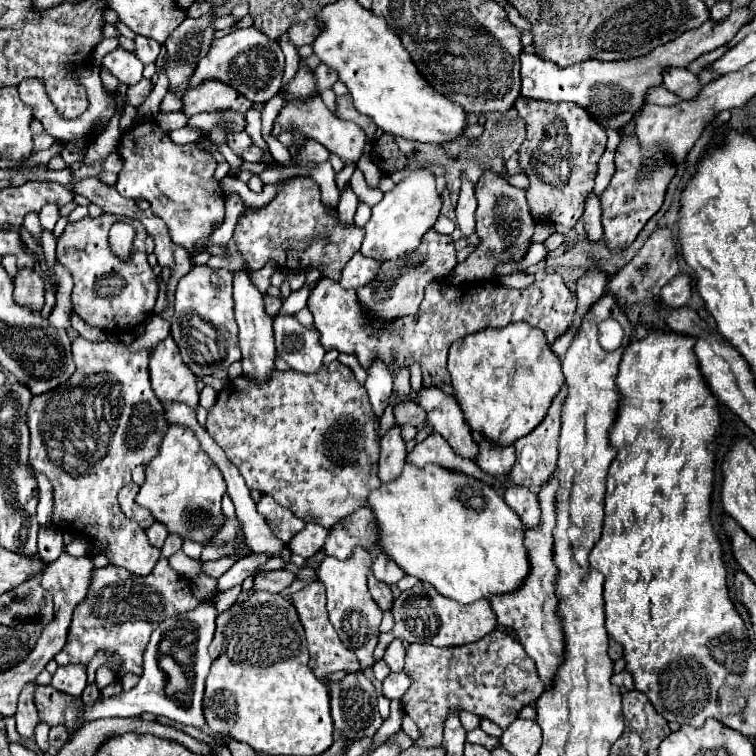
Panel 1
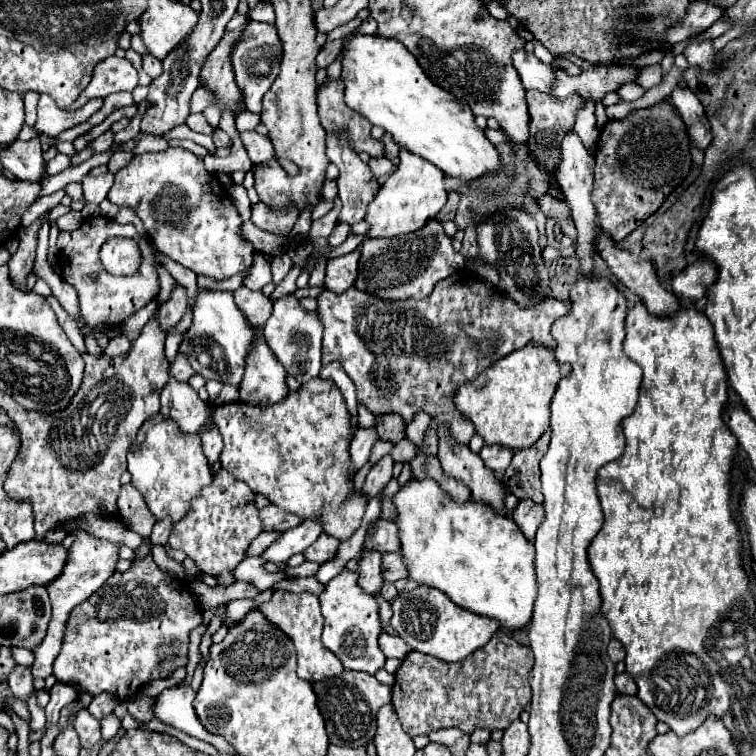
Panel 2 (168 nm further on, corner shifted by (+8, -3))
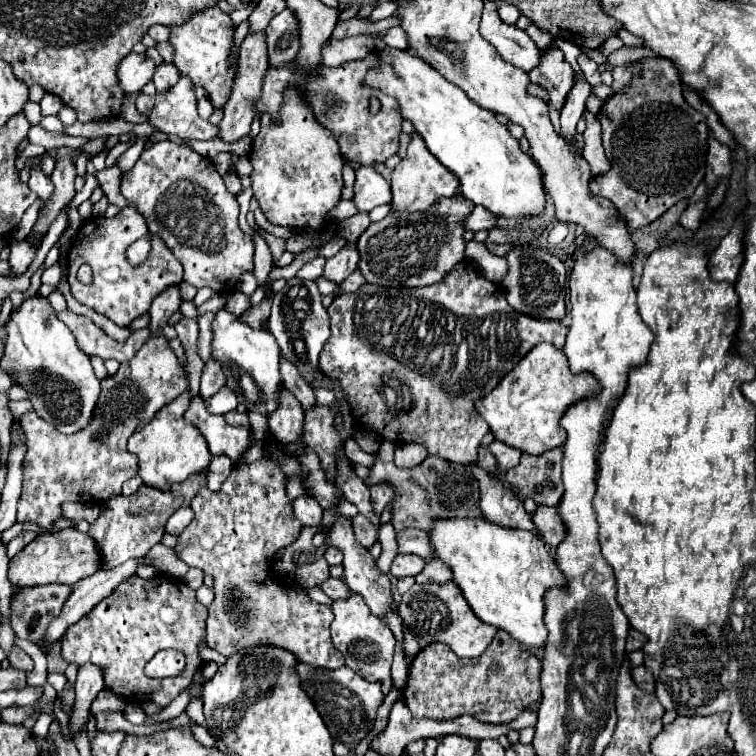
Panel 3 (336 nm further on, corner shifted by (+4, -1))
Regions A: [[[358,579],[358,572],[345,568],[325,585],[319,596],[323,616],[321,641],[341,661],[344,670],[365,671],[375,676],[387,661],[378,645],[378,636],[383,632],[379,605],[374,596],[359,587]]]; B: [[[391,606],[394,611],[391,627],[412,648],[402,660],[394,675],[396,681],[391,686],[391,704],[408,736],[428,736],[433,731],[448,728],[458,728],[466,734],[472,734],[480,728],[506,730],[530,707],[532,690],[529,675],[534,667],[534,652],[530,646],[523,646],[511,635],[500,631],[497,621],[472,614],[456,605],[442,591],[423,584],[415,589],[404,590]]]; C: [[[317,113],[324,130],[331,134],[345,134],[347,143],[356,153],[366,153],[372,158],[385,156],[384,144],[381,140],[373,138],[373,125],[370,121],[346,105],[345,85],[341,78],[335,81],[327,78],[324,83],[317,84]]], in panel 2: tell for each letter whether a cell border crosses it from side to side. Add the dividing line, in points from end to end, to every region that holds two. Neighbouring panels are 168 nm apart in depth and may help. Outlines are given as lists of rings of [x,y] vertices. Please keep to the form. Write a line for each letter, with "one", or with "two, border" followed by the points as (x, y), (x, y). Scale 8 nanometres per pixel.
A: one
B: two, border (498, 630), (482, 646), (462, 660), (448, 661), (433, 654), (412, 650)
C: one

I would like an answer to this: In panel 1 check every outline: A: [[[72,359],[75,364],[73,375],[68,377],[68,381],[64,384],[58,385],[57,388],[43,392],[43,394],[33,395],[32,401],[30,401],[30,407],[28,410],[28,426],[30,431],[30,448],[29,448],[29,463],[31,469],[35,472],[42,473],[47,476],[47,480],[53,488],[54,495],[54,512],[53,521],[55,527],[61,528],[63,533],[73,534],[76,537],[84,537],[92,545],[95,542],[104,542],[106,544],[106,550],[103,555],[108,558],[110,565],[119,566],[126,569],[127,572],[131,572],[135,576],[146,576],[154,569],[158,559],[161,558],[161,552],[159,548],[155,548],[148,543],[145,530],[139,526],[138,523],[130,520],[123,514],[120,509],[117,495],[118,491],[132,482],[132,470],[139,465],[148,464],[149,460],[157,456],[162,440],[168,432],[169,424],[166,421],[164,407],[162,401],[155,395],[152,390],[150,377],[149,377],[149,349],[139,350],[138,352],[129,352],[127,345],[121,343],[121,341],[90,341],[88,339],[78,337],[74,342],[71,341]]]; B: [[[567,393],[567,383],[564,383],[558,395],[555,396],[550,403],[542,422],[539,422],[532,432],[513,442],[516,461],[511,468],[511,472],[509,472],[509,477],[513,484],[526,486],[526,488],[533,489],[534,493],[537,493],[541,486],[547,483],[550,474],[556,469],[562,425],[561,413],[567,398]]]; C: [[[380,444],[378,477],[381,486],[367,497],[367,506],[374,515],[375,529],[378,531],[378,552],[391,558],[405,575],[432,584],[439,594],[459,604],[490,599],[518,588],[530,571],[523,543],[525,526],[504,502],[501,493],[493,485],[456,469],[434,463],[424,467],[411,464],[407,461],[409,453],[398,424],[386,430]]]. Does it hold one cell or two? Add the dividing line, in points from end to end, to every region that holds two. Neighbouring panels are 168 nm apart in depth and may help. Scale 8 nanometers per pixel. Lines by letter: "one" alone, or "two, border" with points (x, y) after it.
A: one
B: one
C: two, border (407, 461), (395, 477), (381, 483)

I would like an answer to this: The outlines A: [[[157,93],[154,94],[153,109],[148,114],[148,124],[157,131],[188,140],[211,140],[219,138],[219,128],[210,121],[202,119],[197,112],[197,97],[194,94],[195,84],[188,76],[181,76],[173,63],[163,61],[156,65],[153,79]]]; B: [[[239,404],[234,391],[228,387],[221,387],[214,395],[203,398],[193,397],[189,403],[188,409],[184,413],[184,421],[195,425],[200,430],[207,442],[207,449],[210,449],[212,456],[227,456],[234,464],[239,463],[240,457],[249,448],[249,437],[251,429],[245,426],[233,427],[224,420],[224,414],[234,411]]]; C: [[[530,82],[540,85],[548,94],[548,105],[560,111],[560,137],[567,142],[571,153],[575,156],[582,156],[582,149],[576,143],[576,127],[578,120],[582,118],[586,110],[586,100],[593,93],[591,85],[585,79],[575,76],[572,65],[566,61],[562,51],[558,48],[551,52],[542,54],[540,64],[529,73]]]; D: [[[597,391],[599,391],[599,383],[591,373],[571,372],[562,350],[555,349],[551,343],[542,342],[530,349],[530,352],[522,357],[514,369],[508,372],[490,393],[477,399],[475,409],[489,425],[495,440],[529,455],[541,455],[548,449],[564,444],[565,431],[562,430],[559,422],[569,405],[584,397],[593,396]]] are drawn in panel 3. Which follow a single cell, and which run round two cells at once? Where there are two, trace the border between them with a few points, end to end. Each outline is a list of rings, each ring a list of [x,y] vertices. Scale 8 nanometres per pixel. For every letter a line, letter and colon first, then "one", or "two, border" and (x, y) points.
A: two, border (181, 76), (168, 89), (157, 92)
B: two, border (204, 399), (205, 406), (211, 412), (223, 415)
C: two, border (576, 77), (561, 107), (561, 111)
D: one

